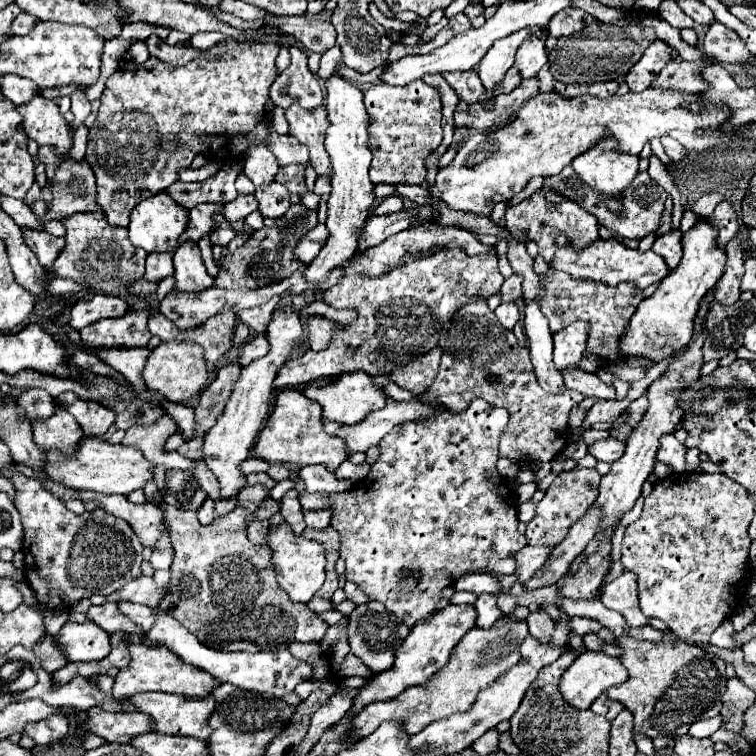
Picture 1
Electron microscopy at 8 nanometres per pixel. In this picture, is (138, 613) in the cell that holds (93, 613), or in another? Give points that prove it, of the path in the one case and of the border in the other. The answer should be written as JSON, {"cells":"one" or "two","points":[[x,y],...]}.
{"cells":"two","points":[[118,604],[119,611],[124,616],[127,616],[131,621],[134,621],[135,625],[139,625],[139,627],[144,632]]}

